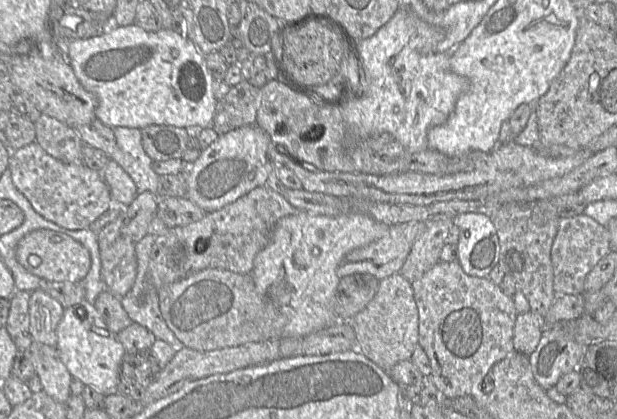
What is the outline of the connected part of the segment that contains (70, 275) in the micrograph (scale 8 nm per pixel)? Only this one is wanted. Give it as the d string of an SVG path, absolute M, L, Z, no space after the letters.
M37 229L26 234L16 247L17 261L30 273L47 281L80 282L91 267L88 249L67 234L50 229Z

